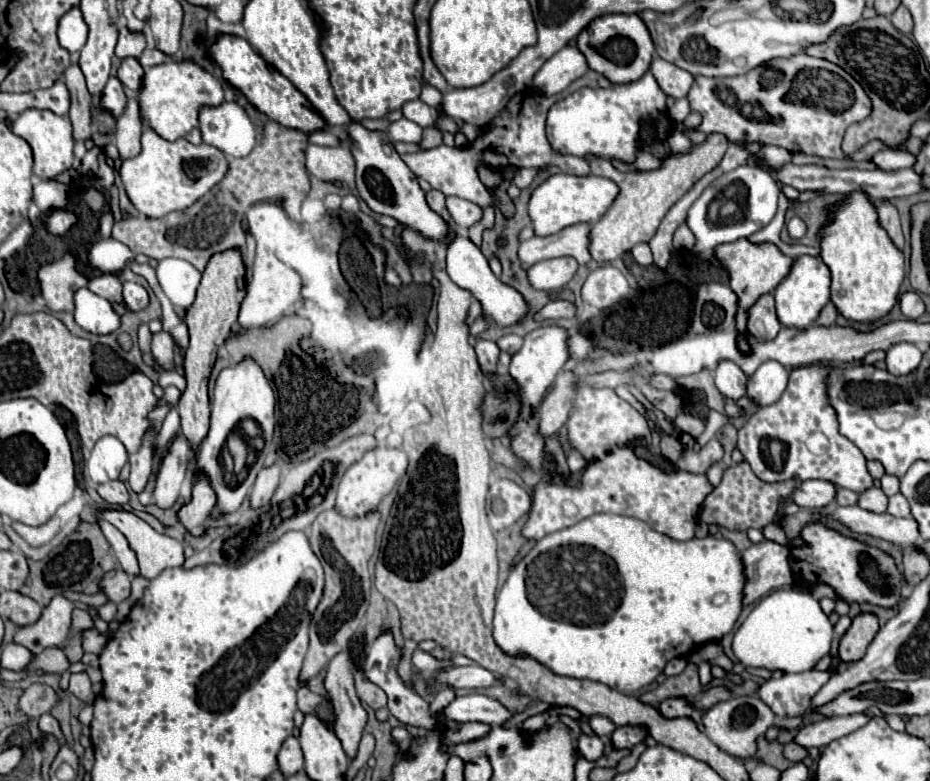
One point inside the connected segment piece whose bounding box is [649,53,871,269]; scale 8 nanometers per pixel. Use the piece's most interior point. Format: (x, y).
(787, 119)

